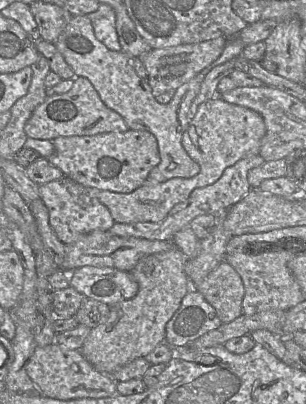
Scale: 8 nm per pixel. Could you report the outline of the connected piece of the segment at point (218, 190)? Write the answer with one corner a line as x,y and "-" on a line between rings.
259,154
245,157
227,167
221,177
211,185
194,189
189,197
175,205
166,218
160,222
115,223
108,231
118,237
135,237
147,240
172,241
173,236
189,226
191,221
200,215
217,215
226,212
232,205
239,202
252,188
248,181
248,172
265,162

